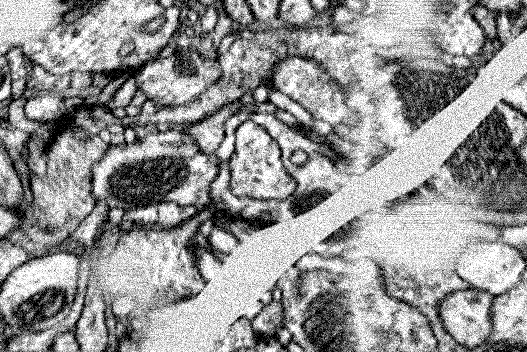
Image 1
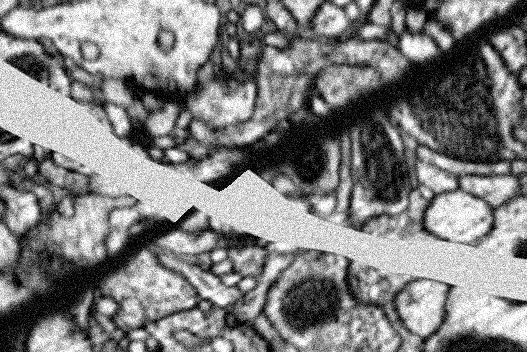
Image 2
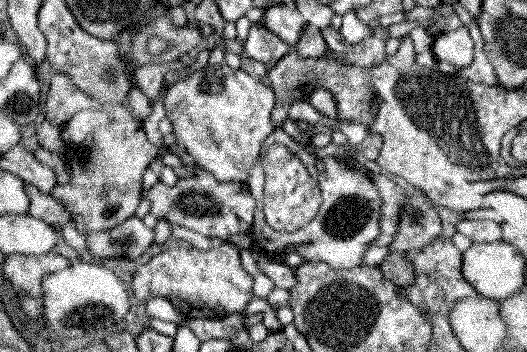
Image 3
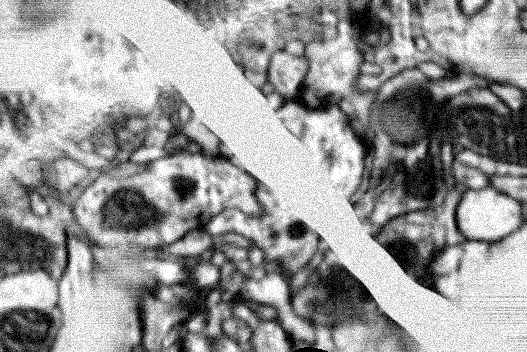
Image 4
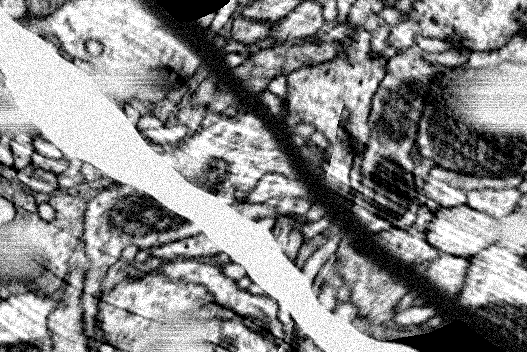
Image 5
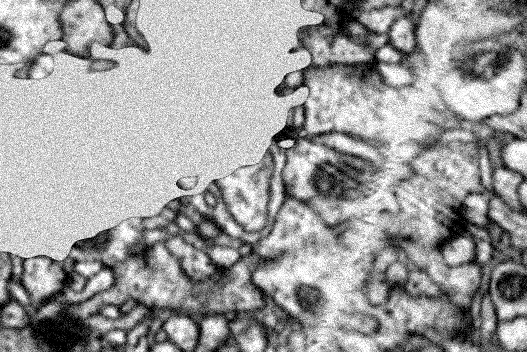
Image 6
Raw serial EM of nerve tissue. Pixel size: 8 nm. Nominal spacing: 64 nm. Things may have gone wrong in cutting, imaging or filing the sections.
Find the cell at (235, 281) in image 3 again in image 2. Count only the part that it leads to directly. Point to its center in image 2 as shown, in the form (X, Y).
(134, 276)

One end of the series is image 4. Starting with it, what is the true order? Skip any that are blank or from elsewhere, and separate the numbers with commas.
4, 5, 2, 1, 6, 3

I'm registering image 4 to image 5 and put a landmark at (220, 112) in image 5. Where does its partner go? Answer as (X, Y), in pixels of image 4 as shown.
(181, 143)

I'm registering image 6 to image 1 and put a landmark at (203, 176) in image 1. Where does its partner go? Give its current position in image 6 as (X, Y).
(294, 172)

